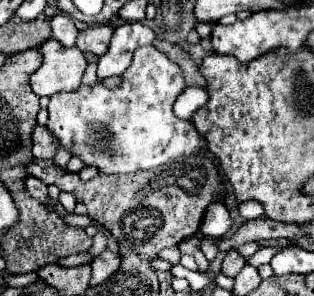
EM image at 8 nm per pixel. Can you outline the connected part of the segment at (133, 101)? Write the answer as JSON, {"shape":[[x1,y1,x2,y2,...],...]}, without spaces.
{"shape":[[140,46,134,52,132,66,122,76,122,86,118,90,108,90,102,84,94,88,80,86,74,92,60,92,50,98,48,104,48,130,52,130,62,146,68,146,72,154,80,156,84,164,96,166,104,174,128,174,136,170,152,170,180,156,200,154,206,148,206,140,196,132,192,122,180,120,172,114,172,104,184,90,184,76,180,68,168,60,154,46]]}

